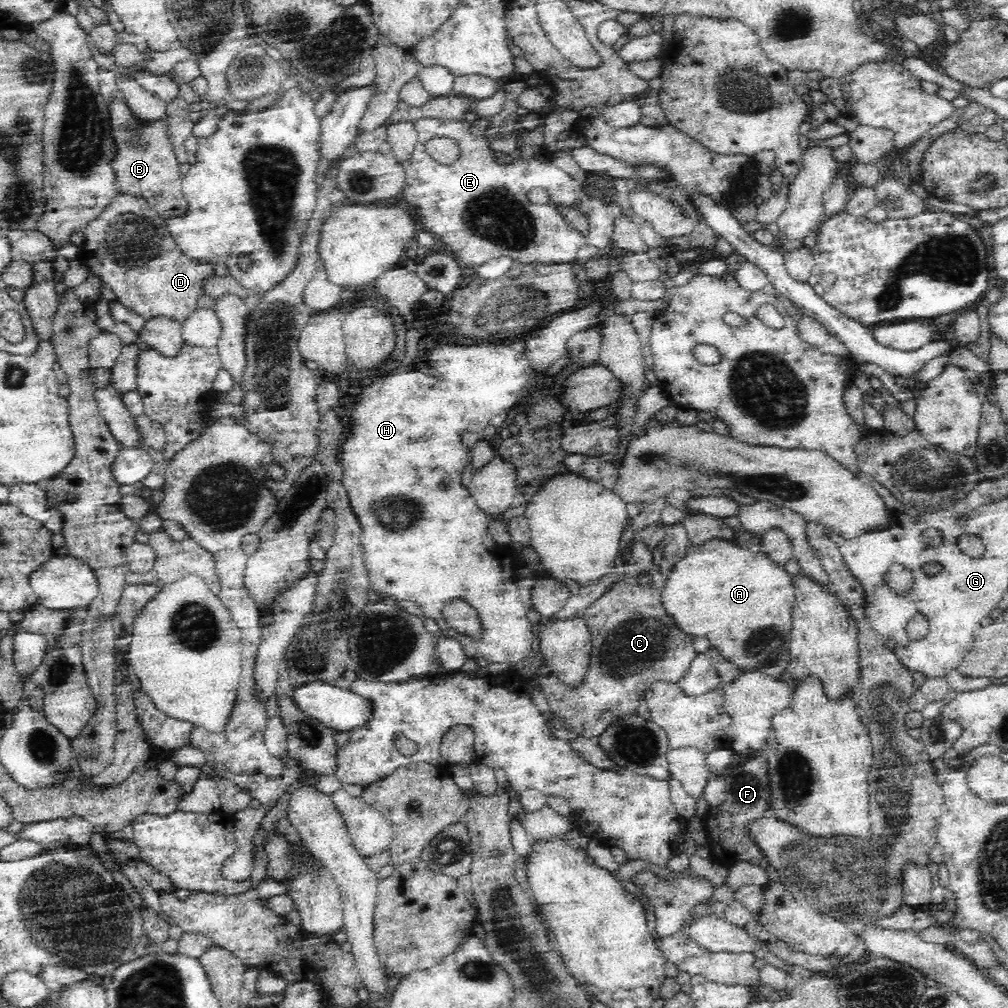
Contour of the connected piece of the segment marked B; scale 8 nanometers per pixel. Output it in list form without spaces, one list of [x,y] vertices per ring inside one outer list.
[[[109,101],[109,107],[111,108],[113,135],[119,149],[118,159],[113,163],[117,176],[117,190],[138,193],[146,197],[150,207],[157,213],[174,210],[174,216],[176,216],[180,210],[186,210],[187,202],[181,189],[183,174],[179,171],[181,164],[177,162],[172,152],[165,120],[140,129],[122,102],[111,103]]]

